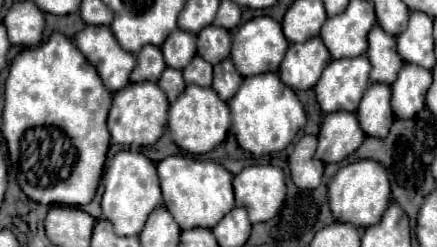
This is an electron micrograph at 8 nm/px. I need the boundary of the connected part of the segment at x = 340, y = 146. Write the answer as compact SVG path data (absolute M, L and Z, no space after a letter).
M338 111L328 113L322 121L318 133L318 153L324 163L340 163L350 153L354 153L364 141L364 131L360 131L354 113Z

